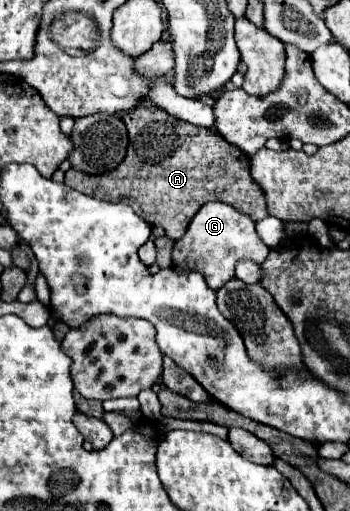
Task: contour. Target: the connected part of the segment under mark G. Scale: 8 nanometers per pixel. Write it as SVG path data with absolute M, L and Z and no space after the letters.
M206 203L190 221L188 231L182 239L176 241L172 251L172 265L176 269L194 269L206 277L210 289L220 289L226 281L234 279L234 269L240 259L252 259L256 263L264 263L270 253L270 247L258 239L254 221L250 215L234 209L226 203Z

